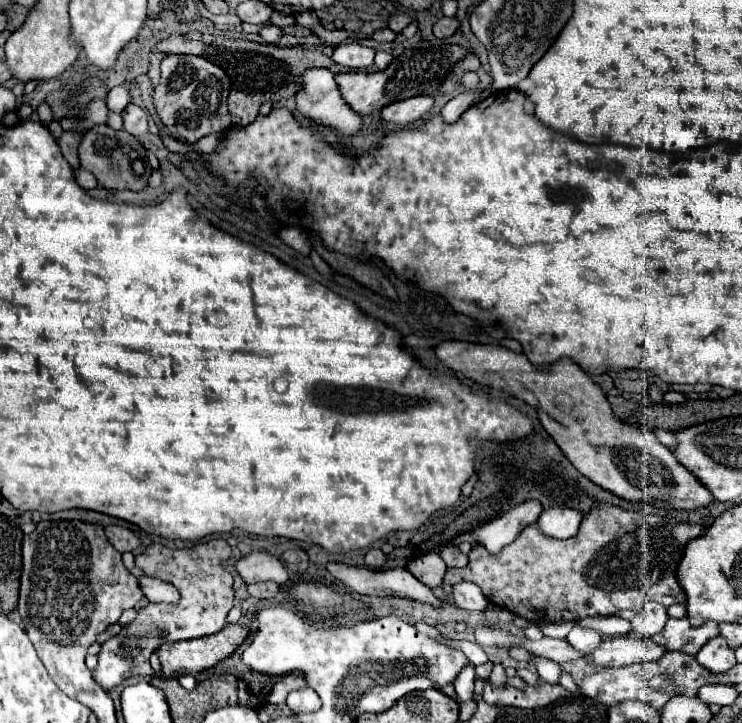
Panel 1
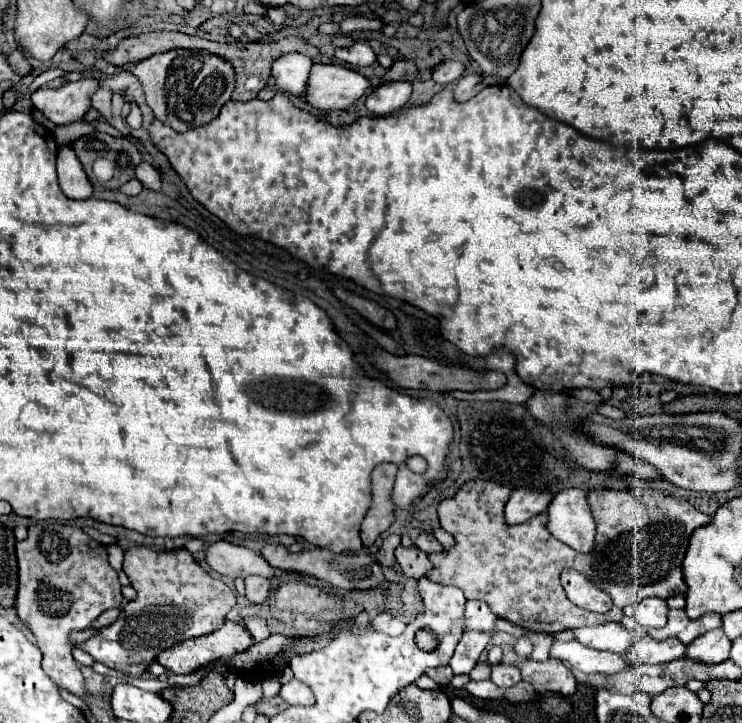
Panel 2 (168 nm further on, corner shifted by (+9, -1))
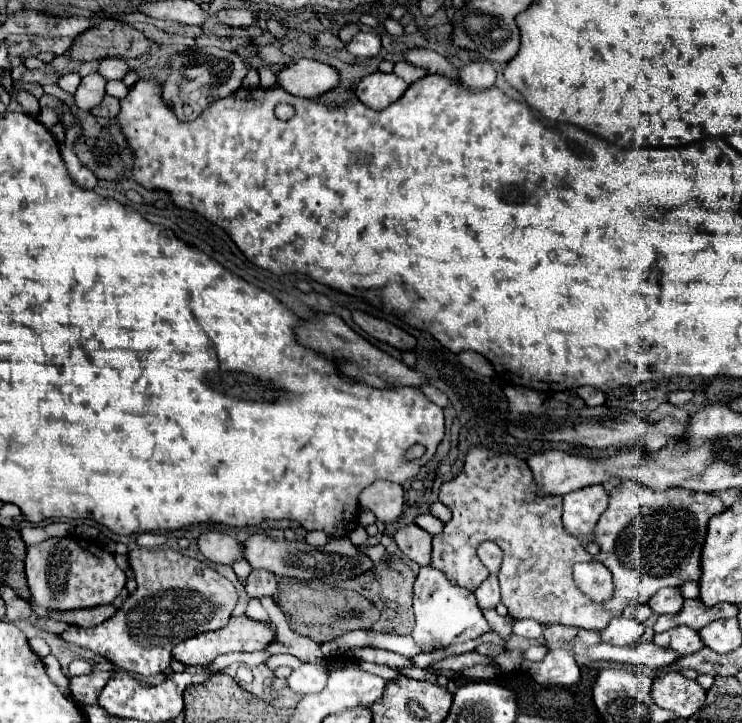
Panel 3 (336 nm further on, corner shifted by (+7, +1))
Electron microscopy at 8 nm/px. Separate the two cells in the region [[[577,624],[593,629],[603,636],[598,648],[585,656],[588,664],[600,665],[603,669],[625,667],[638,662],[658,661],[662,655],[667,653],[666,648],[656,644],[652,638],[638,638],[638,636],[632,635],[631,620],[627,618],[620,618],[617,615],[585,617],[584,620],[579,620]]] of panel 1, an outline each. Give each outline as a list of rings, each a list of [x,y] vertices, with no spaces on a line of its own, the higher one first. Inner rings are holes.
[[[617,615],[607,617],[585,617],[584,620],[579,620],[577,624],[593,629],[602,636],[613,637],[632,635],[631,620],[620,618]]]
[[[603,636],[601,644],[593,652],[586,654],[588,664],[600,665],[603,669],[625,667],[638,662],[658,661],[666,648],[656,644],[652,638],[629,636]]]

